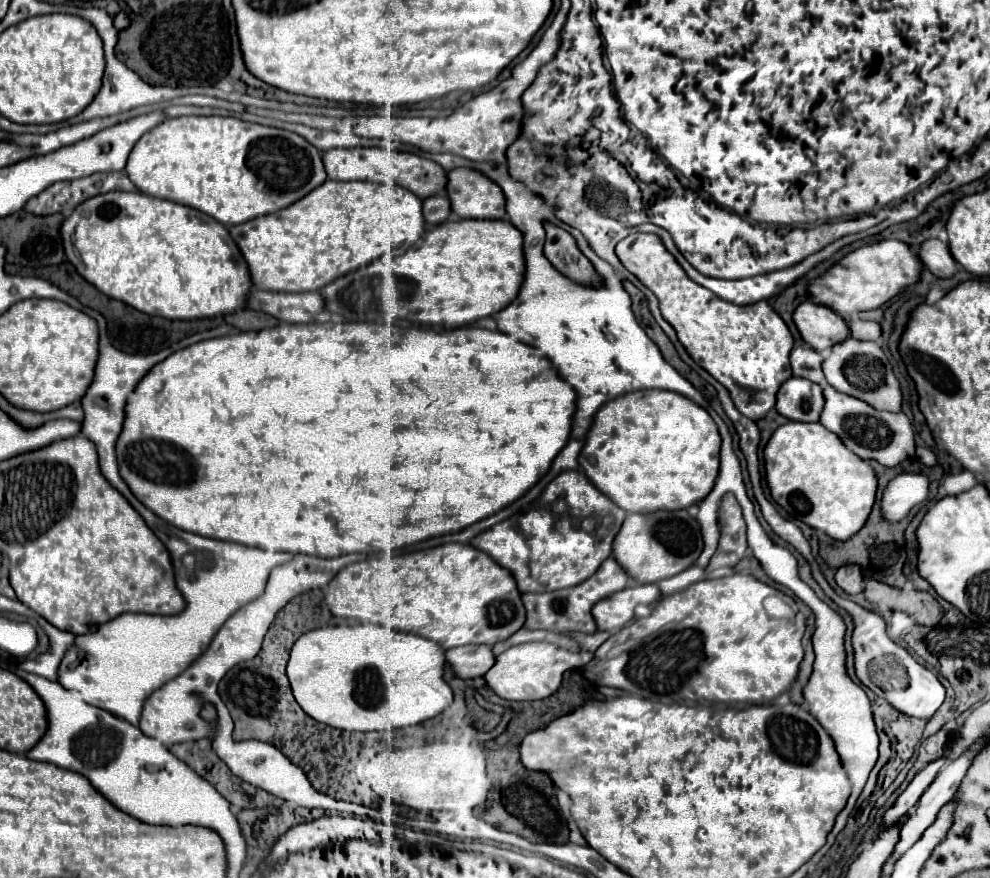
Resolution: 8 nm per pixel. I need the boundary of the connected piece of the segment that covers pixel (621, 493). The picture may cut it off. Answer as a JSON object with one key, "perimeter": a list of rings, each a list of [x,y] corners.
{"perimeter":[[[642,390],[620,396],[598,410],[578,462],[592,484],[622,510],[650,514],[654,510],[684,510],[702,502],[714,488],[714,478],[718,478],[718,446],[718,428],[704,408],[682,394]]]}

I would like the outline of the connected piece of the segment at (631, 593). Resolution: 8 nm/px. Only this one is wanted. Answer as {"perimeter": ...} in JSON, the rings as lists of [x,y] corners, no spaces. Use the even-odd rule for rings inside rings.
{"perimeter":[[[636,584],[618,594],[612,594],[608,598],[600,600],[592,608],[598,630],[612,632],[612,630],[624,628],[632,620],[634,608],[638,604],[648,604],[648,606],[656,604],[660,596],[662,596],[662,592],[656,584]]]}

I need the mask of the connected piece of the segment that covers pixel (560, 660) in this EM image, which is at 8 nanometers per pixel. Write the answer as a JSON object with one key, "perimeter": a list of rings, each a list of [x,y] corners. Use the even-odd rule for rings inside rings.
{"perimeter":[[[528,642],[528,644],[520,644],[502,652],[496,658],[494,666],[484,674],[484,680],[504,700],[542,700],[558,690],[562,682],[562,674],[568,668],[586,666],[588,660],[592,658],[594,654],[584,652],[584,650],[568,652],[548,642]]]}

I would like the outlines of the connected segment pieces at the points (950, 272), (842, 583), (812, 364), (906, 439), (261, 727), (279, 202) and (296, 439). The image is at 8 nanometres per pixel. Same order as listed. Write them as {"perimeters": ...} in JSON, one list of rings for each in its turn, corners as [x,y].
{"perimeters":[[[[926,240],[918,250],[922,262],[938,278],[952,278],[956,274],[956,260],[950,254],[950,248],[942,240]]],[[[842,566],[836,570],[836,582],[838,586],[848,594],[860,594],[862,592],[862,570],[860,566]]],[[[808,344],[794,348],[792,354],[790,354],[790,364],[792,364],[794,376],[808,378],[808,380],[824,386],[826,380],[824,380],[824,374],[822,374],[822,362],[824,362],[824,358],[814,348],[810,348]]],[[[824,386],[824,398],[826,398],[822,412],[824,420],[820,422],[828,430],[832,430],[846,444],[846,448],[850,448],[862,460],[878,460],[884,466],[896,466],[906,458],[914,456],[914,448],[916,448],[914,428],[902,412],[900,414],[880,412],[854,396],[836,392],[832,386]]],[[[312,590],[294,598],[272,622],[258,656],[234,666],[220,680],[218,692],[232,714],[234,740],[266,738],[268,744],[276,746],[292,760],[294,720],[302,716],[302,708],[292,696],[286,676],[286,662],[288,662],[288,652],[296,642],[296,638],[300,638],[308,630],[320,628],[320,616],[322,616],[322,590]]],[[[222,116],[168,118],[136,142],[126,174],[140,192],[196,208],[224,226],[280,212],[328,178],[320,152],[306,138]]],[[[322,312],[316,314],[314,322],[306,324],[288,324],[278,320],[278,326],[274,328],[204,340],[178,350],[156,364],[150,374],[140,380],[132,398],[128,398],[126,422],[116,446],[120,474],[136,498],[176,528],[262,550],[290,554],[302,552],[320,558],[364,550],[384,552],[416,544],[432,536],[458,532],[504,510],[522,498],[548,472],[550,462],[570,438],[576,390],[560,376],[556,366],[540,354],[538,348],[530,348],[514,336],[478,326],[436,332],[432,328],[414,326],[398,328],[394,326],[396,324],[386,324],[382,320],[376,322],[379,324],[318,324],[315,322],[318,320],[322,320]]]]}

